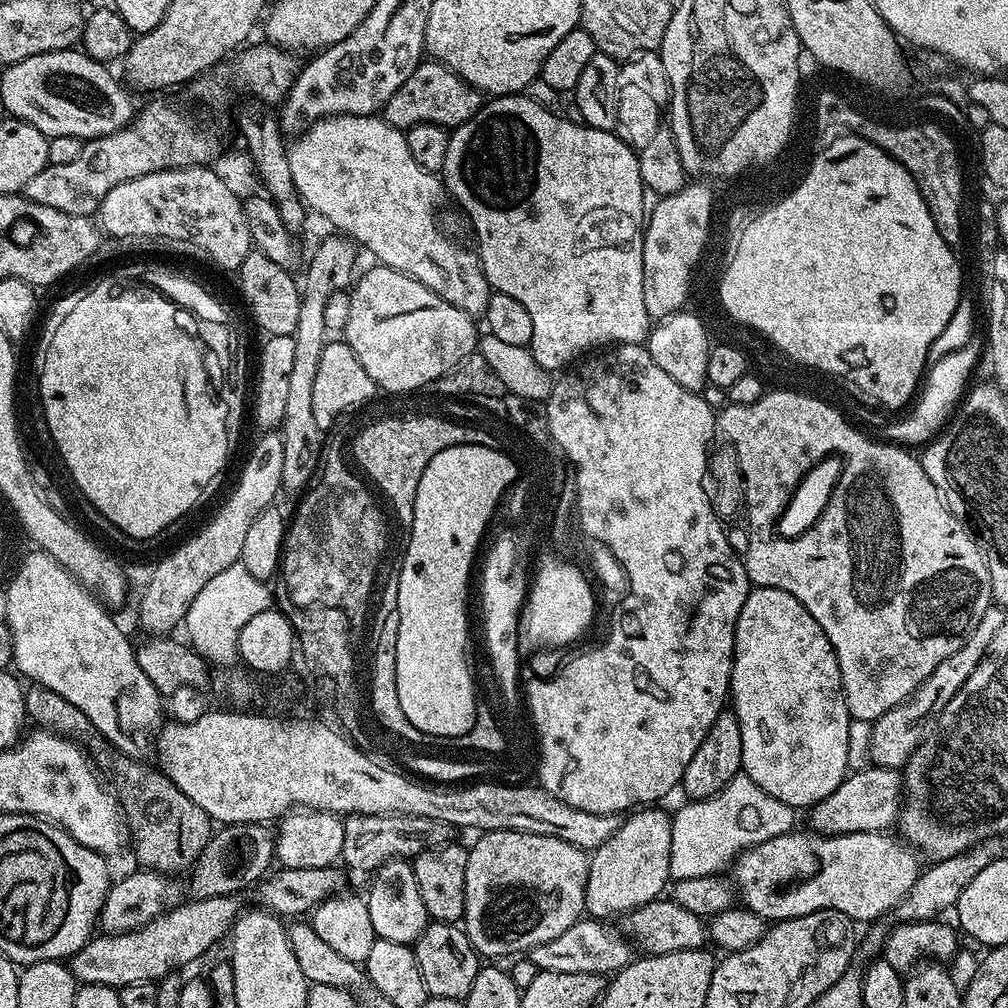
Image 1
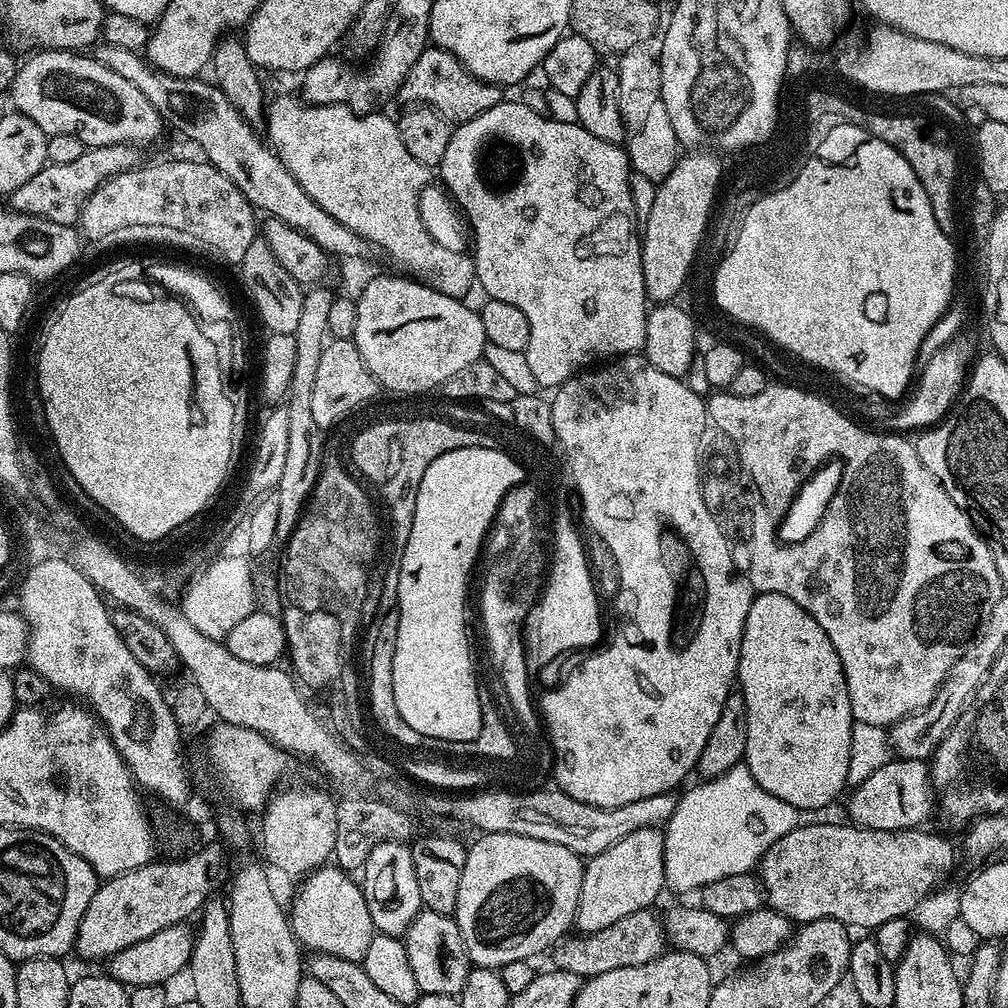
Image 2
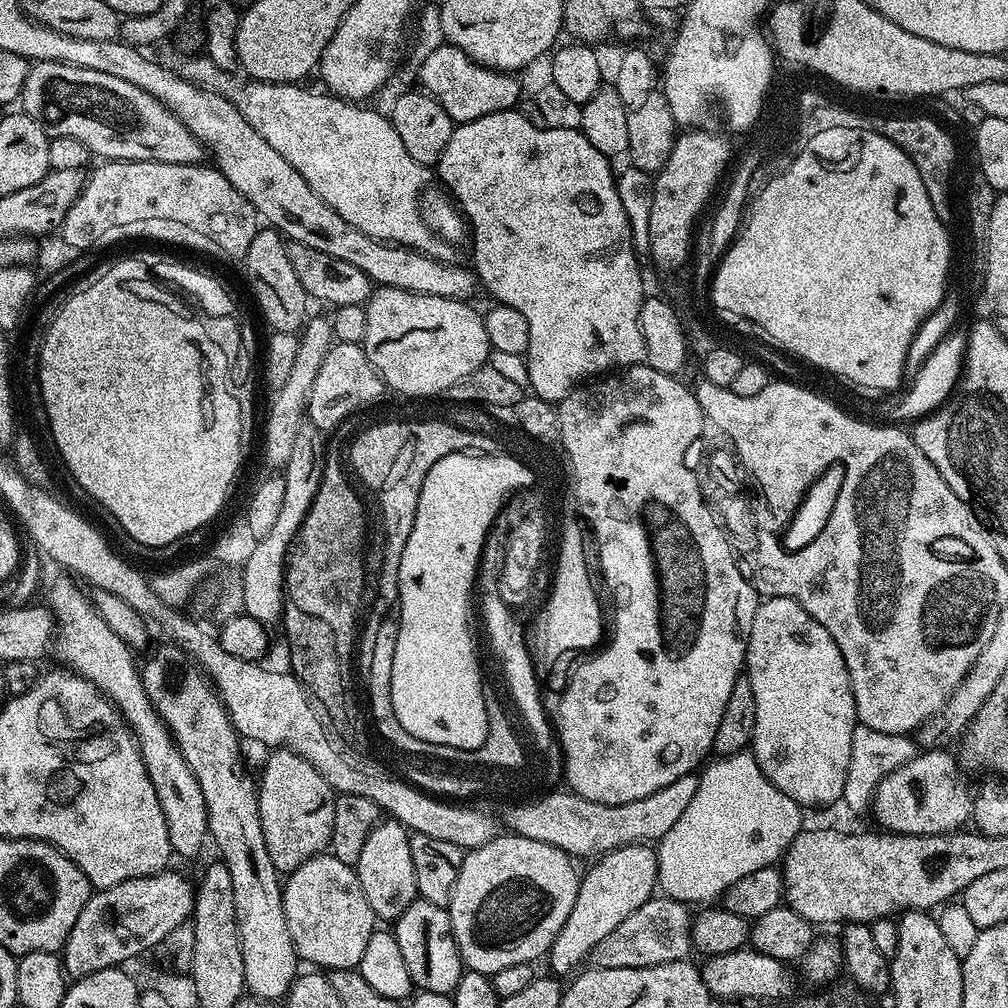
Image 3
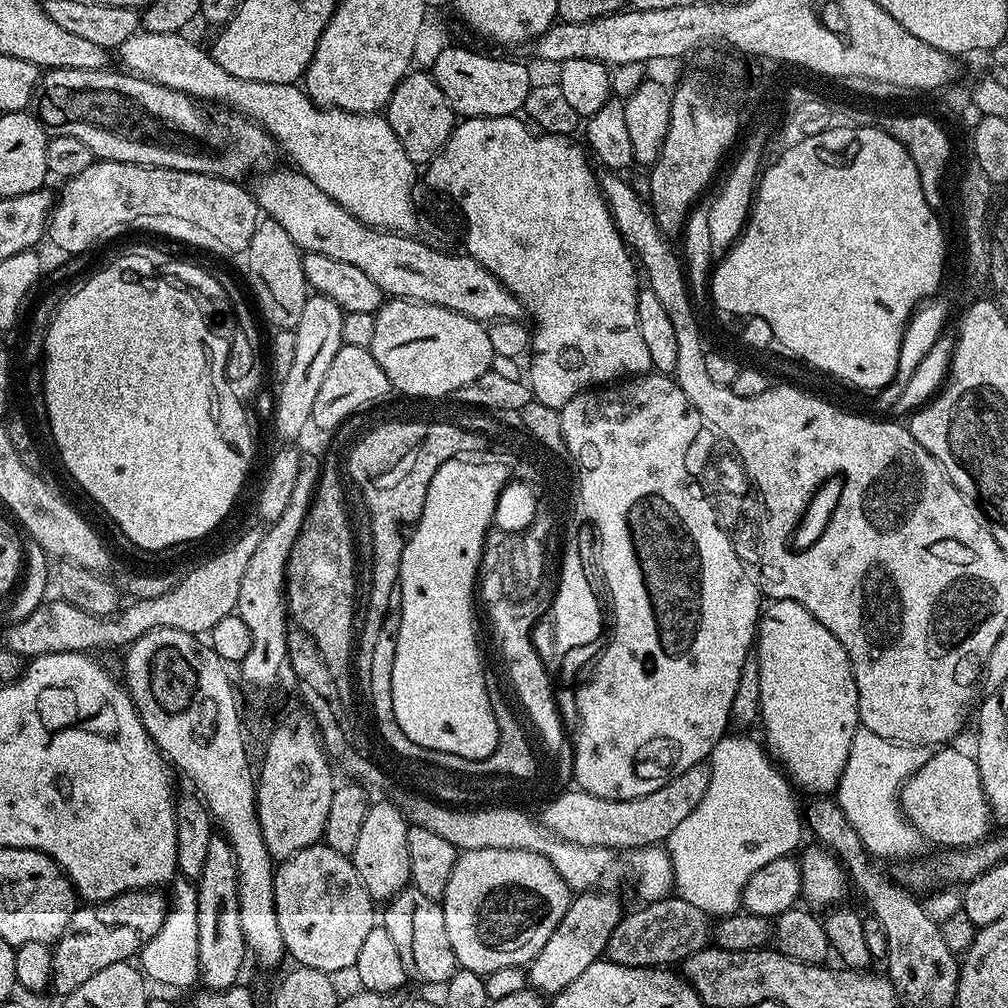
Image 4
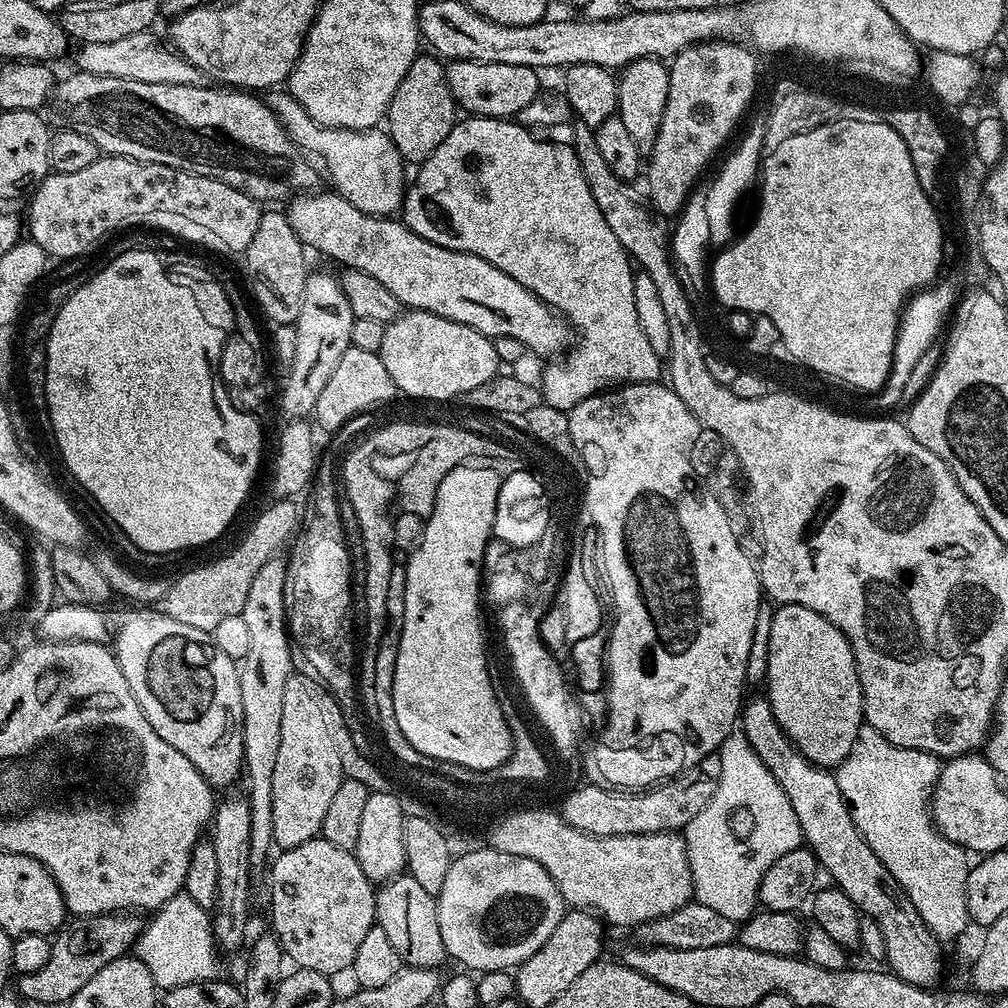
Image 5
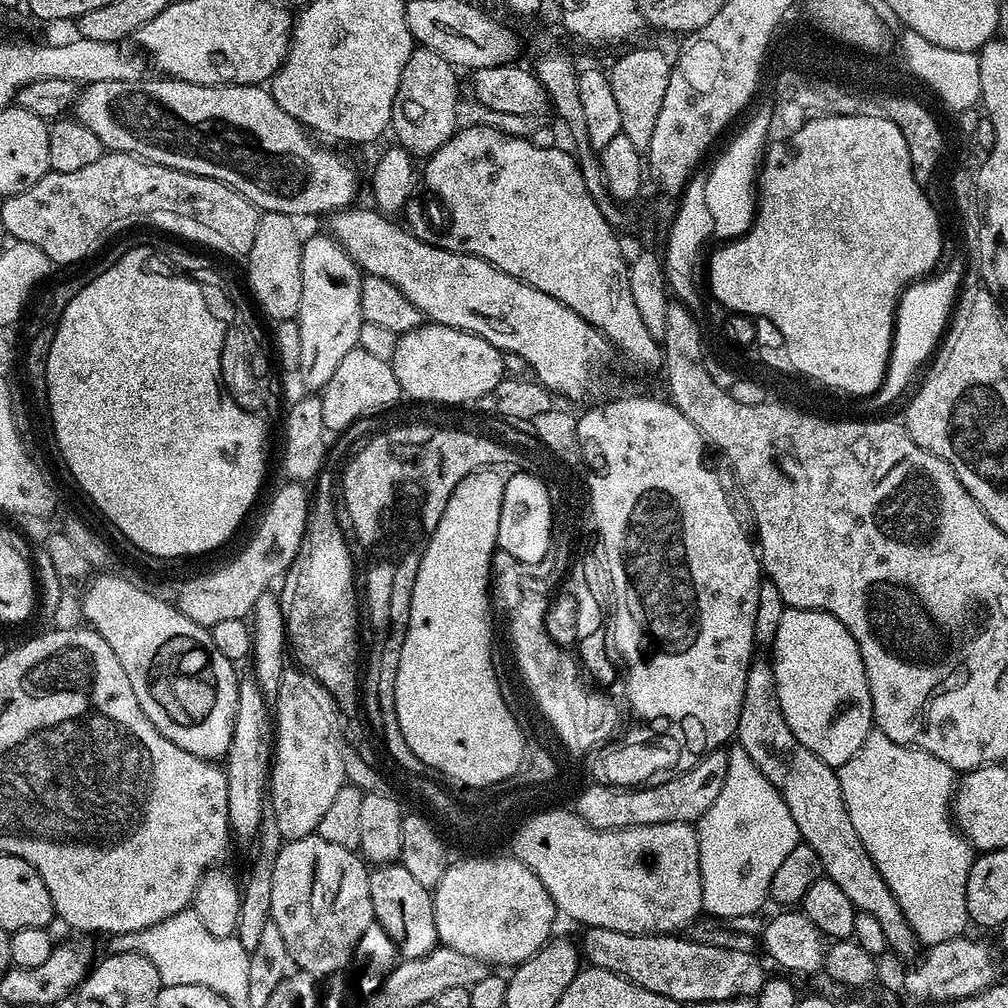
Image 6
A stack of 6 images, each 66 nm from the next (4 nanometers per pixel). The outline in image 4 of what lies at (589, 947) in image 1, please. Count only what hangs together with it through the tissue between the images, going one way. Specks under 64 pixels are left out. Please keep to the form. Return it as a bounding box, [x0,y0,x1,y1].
[606,895,714,968]

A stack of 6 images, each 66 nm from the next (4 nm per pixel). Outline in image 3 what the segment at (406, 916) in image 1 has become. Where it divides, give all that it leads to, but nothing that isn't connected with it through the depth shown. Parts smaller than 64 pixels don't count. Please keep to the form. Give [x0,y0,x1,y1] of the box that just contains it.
[354,818,418,921]

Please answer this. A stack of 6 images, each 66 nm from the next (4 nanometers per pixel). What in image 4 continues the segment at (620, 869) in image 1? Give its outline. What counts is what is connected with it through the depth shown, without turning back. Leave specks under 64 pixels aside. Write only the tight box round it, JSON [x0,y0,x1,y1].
[527,890,622,994]

